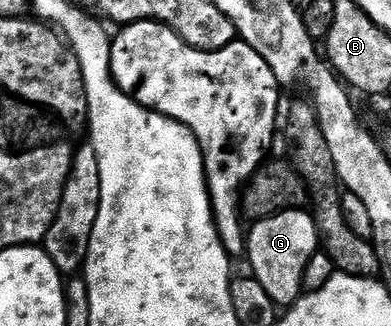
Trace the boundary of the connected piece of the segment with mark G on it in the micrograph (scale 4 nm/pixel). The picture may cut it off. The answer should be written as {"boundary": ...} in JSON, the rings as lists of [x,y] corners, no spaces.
{"boundary":[[[287,209],[274,216],[259,218],[247,232],[246,260],[252,269],[251,276],[278,307],[289,307],[302,295],[304,268],[320,247],[314,218],[303,211]]]}

